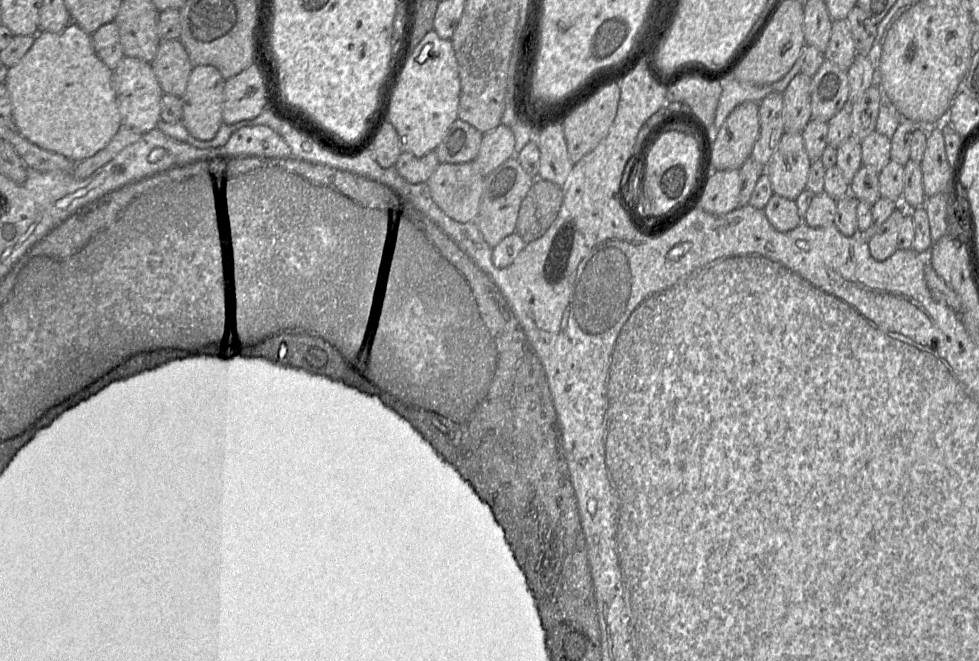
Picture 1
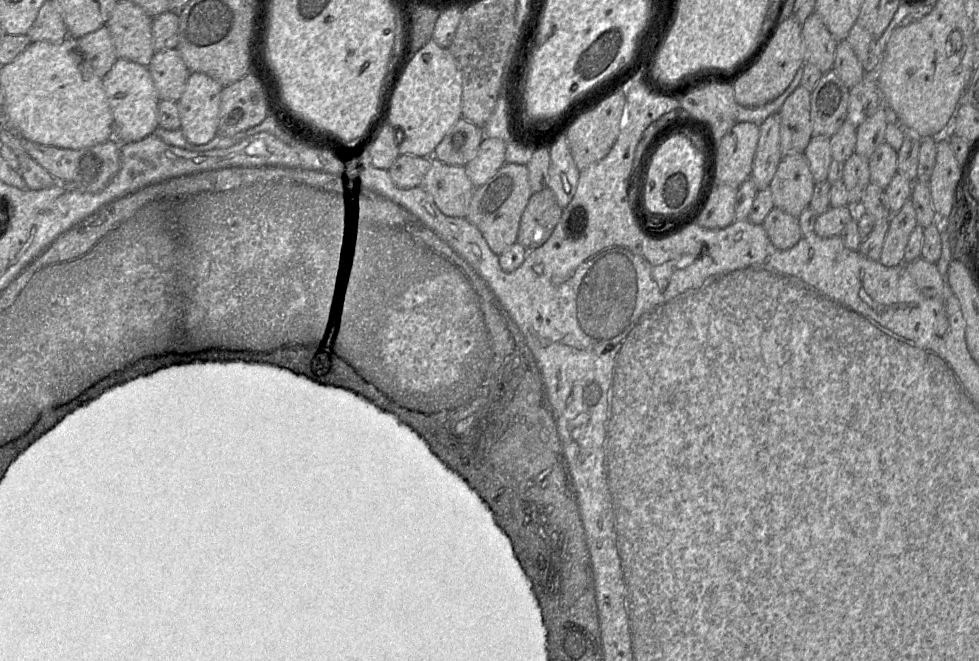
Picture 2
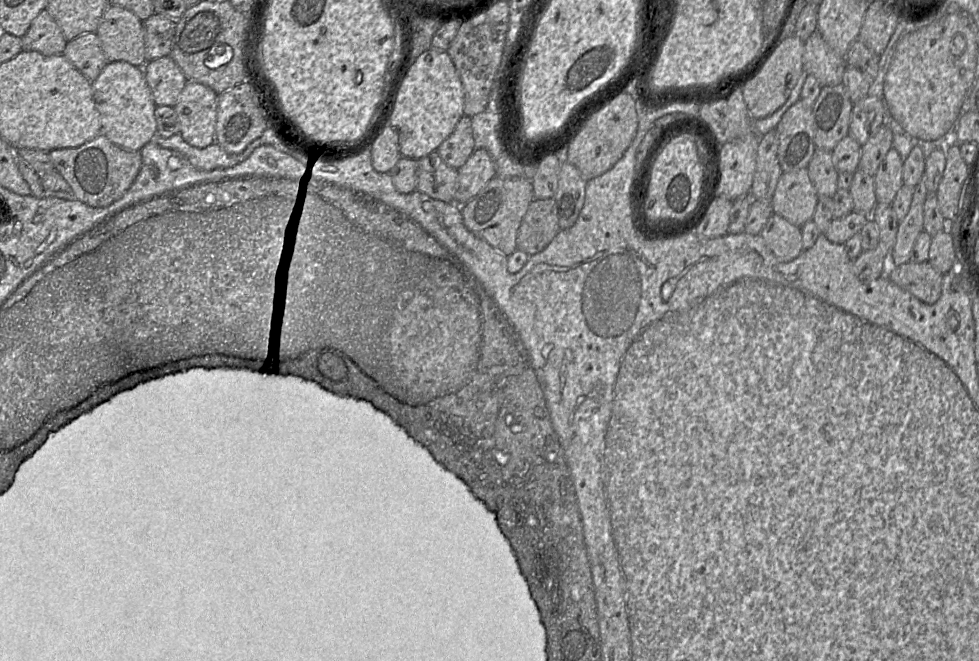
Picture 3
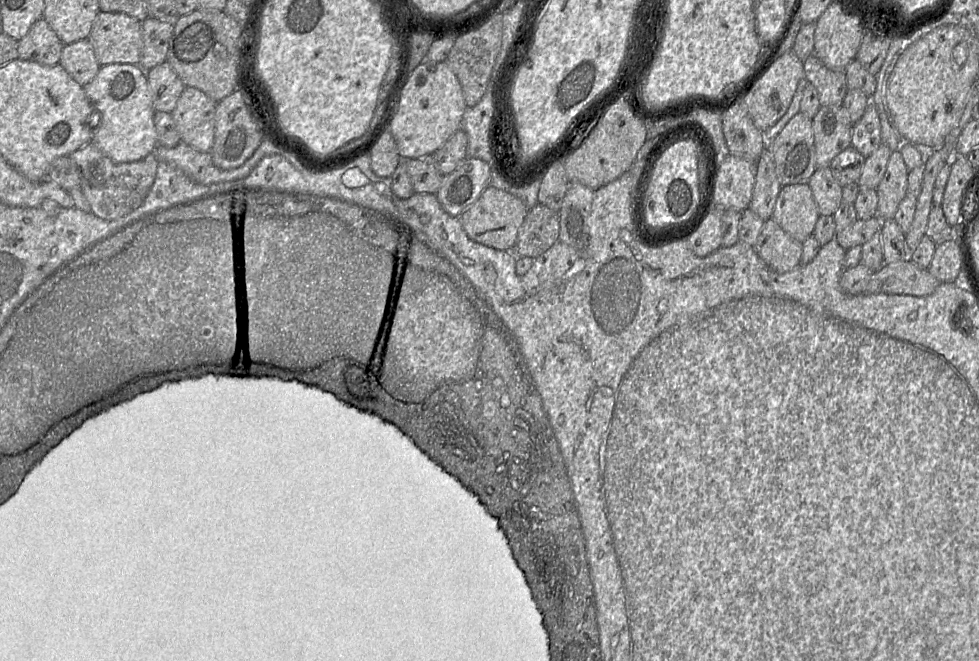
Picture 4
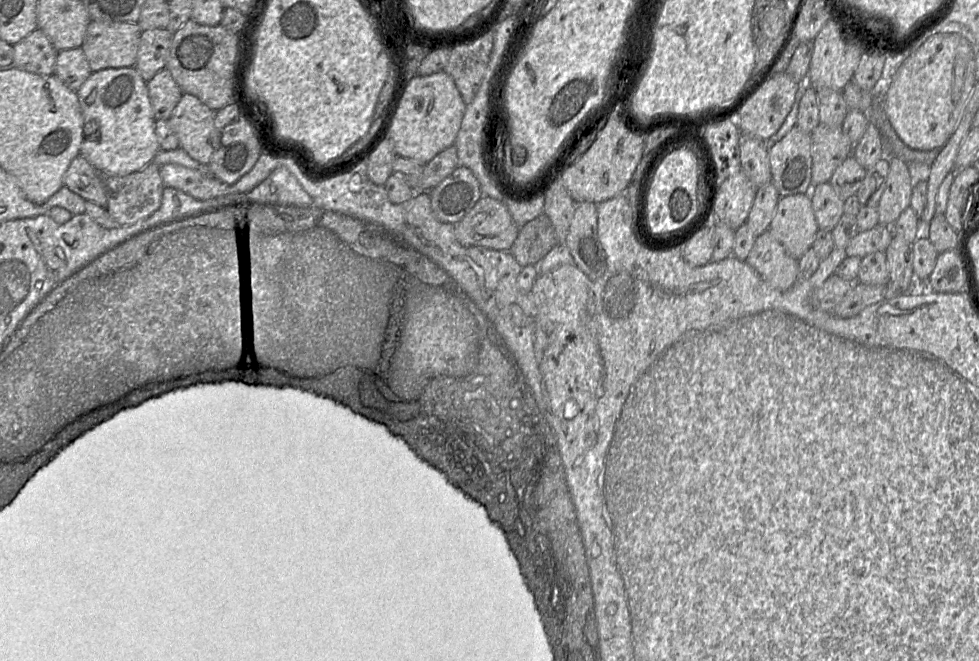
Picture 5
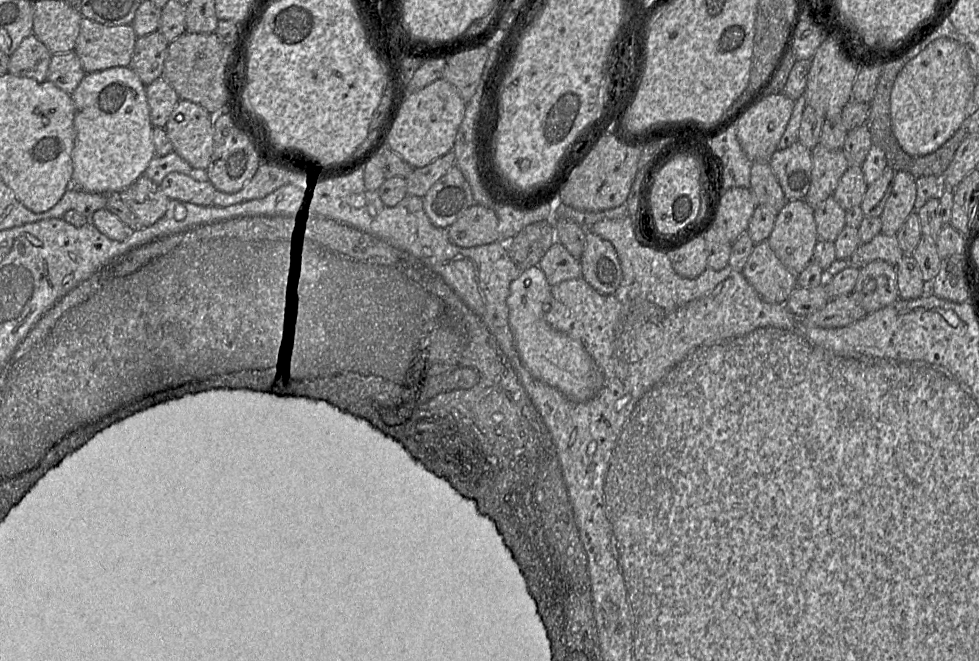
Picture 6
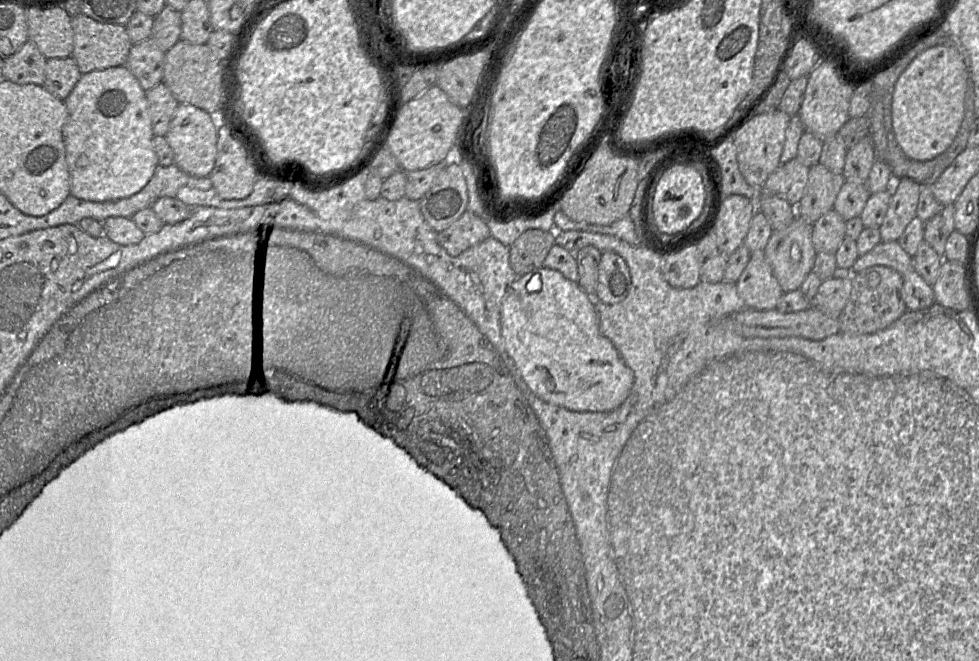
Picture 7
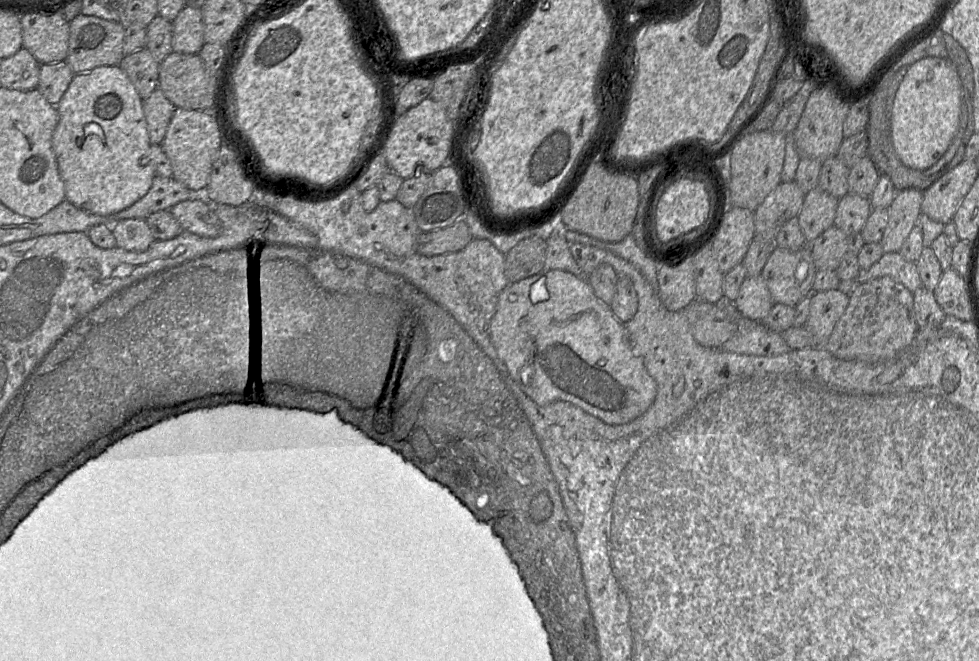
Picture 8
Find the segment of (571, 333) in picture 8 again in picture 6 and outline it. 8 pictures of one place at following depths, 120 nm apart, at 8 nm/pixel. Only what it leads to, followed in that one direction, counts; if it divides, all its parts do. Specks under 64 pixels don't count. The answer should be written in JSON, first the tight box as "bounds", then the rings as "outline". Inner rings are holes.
{"bounds":[507,266,604,402],"outline":[[[531,266],[510,284],[507,298],[509,310],[509,324],[514,336],[515,344],[523,365],[533,377],[556,388],[564,396],[574,402],[586,402],[592,399],[602,388],[604,378],[601,370],[591,355],[577,340],[553,329],[546,321],[545,314],[551,303],[551,286],[539,266]]]}

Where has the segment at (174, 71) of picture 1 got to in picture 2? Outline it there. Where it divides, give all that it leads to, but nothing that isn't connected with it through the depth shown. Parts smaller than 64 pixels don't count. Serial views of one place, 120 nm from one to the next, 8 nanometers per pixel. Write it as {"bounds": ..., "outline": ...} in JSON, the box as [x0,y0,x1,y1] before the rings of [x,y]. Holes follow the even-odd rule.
{"bounds":[148,49,191,102],"outline":[[[177,49],[155,51],[148,69],[159,101],[177,102],[185,91],[191,73]]]}

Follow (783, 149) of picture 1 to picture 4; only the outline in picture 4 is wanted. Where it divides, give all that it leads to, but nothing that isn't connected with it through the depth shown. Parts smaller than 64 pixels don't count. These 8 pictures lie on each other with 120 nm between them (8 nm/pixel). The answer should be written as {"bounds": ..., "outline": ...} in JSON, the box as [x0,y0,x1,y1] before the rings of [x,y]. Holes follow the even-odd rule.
{"bounds":[772,183,820,243],"outline":[[[809,183],[783,185],[772,217],[792,238],[803,243],[813,234],[820,214]]]}

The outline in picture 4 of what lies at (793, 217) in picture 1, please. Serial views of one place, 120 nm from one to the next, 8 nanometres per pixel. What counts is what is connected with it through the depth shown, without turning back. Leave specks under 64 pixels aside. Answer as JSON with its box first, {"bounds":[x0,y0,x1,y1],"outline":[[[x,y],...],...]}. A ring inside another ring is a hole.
{"bounds":[754,218,802,273],"outline":[[[773,218],[765,220],[754,248],[773,270],[784,273],[801,262],[802,243],[786,233]]]}

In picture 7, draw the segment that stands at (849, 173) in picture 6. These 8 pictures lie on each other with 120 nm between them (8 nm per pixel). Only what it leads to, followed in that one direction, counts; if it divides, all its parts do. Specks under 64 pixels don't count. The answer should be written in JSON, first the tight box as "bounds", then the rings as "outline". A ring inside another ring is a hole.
{"bounds":[833,181,870,221],"outline":[[[846,181],[836,197],[833,209],[845,221],[860,217],[870,195],[866,183]]]}

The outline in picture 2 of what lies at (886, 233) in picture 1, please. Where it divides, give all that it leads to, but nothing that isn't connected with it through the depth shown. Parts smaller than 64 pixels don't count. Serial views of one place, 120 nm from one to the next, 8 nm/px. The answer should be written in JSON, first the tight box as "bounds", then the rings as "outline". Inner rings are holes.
{"bounds":[879,199,917,267],"outline":[[[909,199],[898,213],[892,214],[889,220],[889,228],[879,260],[881,264],[887,267],[906,264],[905,248],[917,225],[915,208]]]}

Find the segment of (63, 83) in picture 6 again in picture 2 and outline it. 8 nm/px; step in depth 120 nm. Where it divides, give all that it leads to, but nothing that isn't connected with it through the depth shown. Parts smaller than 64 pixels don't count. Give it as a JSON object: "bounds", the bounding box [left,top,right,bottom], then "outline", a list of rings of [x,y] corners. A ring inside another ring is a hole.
{"bounds":[78,25,117,78],"outline":[[[106,25],[78,39],[78,45],[96,75],[103,78],[117,60]]]}

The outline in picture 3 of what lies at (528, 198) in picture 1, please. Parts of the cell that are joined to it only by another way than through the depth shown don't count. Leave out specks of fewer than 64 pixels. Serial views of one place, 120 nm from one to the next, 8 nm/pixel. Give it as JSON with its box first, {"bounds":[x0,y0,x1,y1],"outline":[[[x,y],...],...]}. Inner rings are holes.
{"bounds":[516,198,560,255],"outline":[[[534,198],[517,232],[516,247],[528,255],[542,251],[560,230],[557,206],[553,198]]]}

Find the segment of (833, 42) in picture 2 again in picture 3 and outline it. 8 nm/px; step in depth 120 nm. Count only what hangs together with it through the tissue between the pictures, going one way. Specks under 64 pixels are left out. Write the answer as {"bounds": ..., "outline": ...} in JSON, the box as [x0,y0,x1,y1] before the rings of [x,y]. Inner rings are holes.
{"bounds":[803,30,846,87],"outline":[[[817,30],[804,42],[803,70],[805,70],[808,75],[813,75],[822,87],[842,84],[846,66],[845,56],[837,54]]]}

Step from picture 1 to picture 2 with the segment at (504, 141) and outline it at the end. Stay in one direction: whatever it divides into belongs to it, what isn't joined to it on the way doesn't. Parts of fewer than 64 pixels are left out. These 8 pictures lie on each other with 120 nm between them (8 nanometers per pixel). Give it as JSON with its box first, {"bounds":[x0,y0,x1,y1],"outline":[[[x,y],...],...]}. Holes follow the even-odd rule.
{"bounds":[464,138,506,188],"outline":[[[483,138],[476,156],[464,167],[475,188],[487,182],[505,163],[506,144],[499,138]]]}

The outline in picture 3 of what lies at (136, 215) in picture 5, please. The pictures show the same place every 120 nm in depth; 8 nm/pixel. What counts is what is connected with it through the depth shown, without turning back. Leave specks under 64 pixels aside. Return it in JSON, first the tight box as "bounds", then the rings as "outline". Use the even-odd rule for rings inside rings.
{"bounds":[48,134,142,207],"outline":[[[104,134],[77,148],[48,152],[55,170],[67,181],[75,198],[92,207],[106,207],[119,199],[136,179],[142,159],[139,151],[130,151],[112,143]]]}

